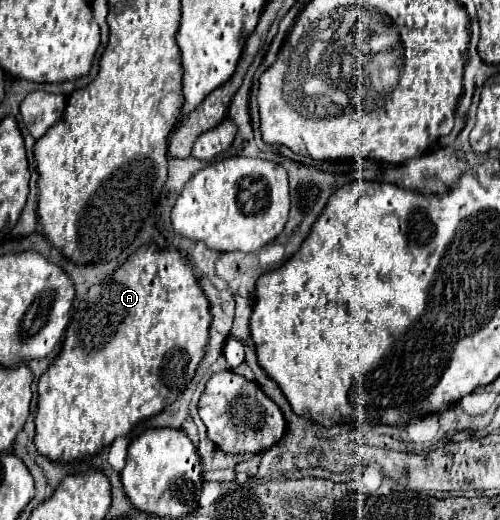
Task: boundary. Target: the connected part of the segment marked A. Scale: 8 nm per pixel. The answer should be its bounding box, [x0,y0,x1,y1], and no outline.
[34,244,210,462]

